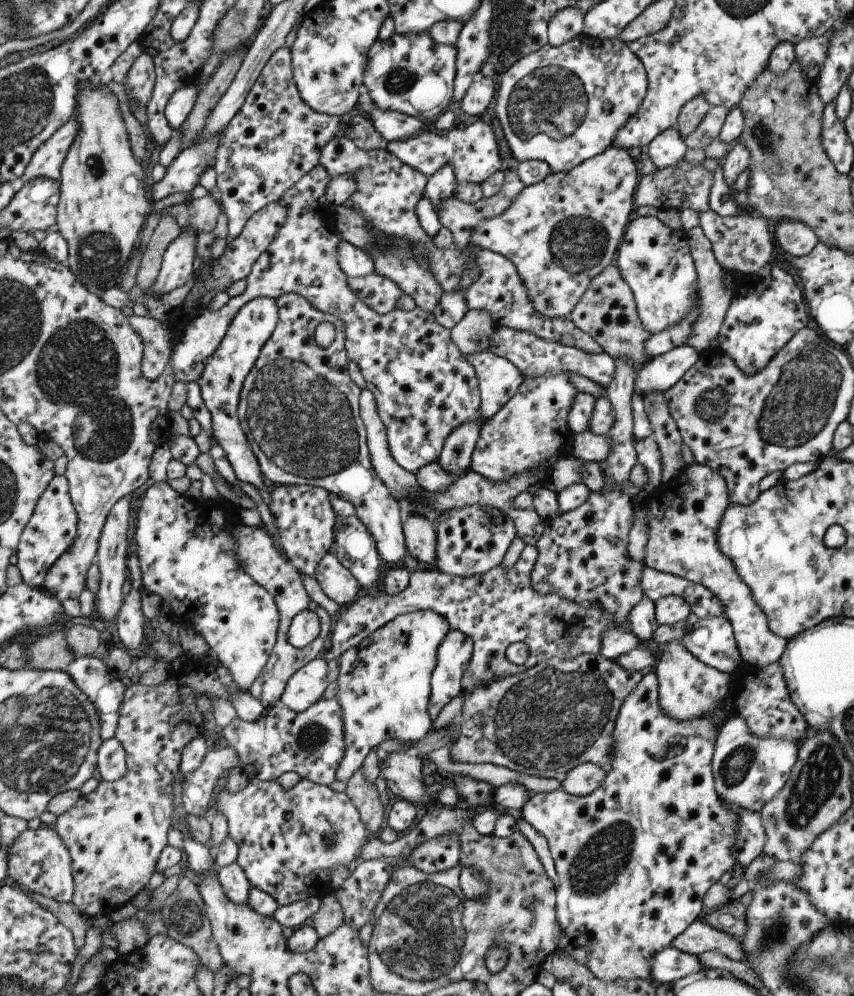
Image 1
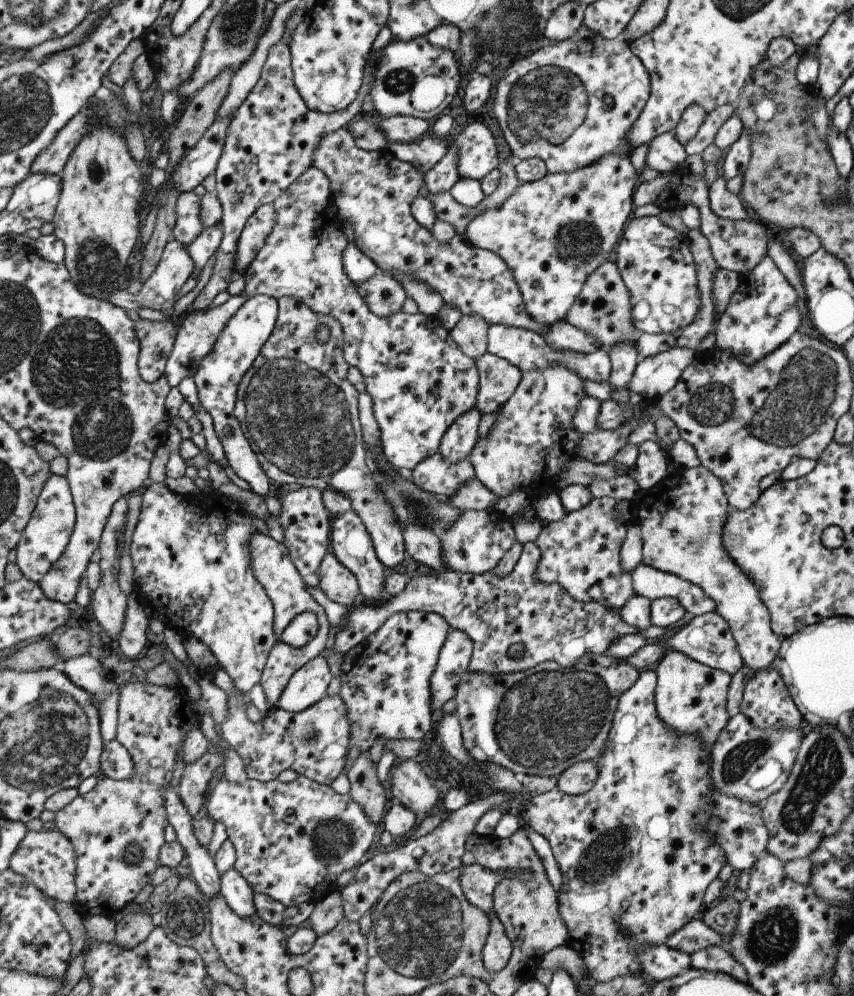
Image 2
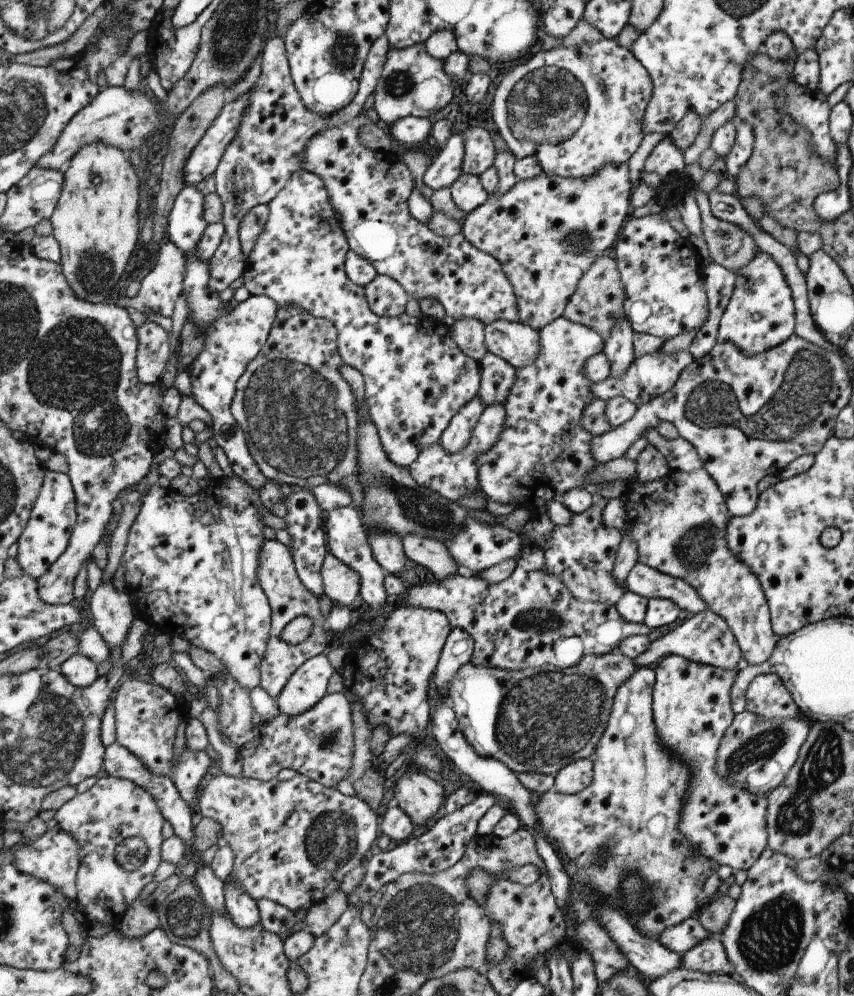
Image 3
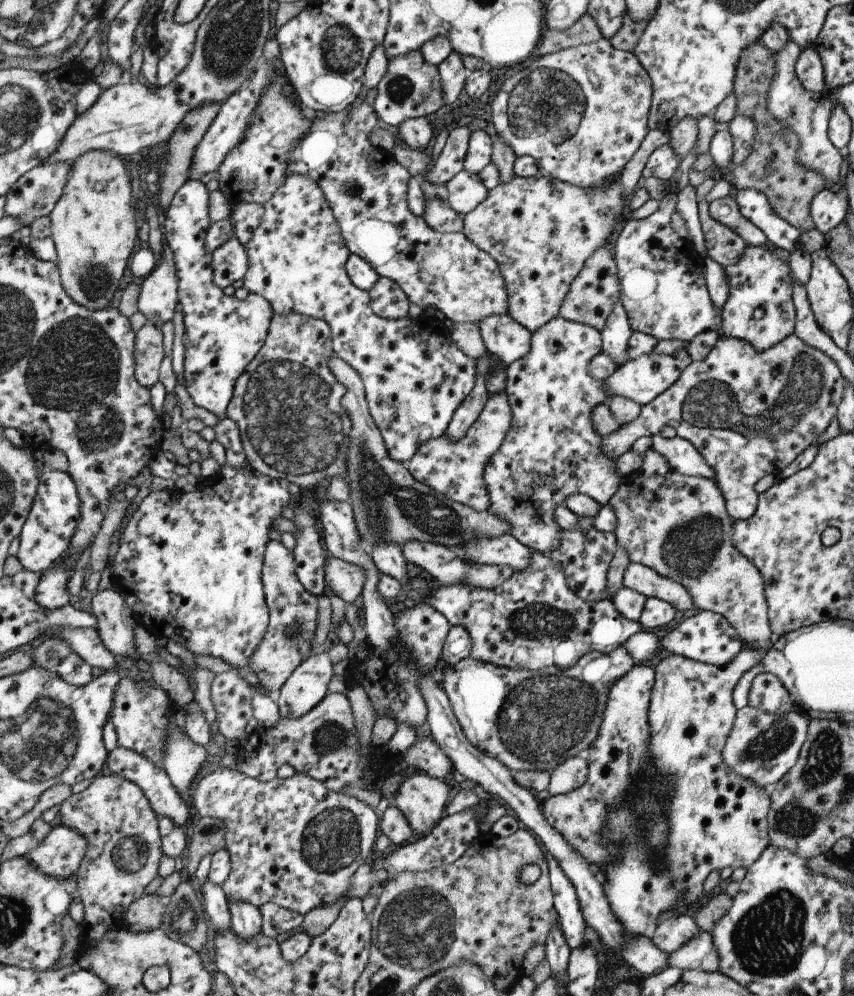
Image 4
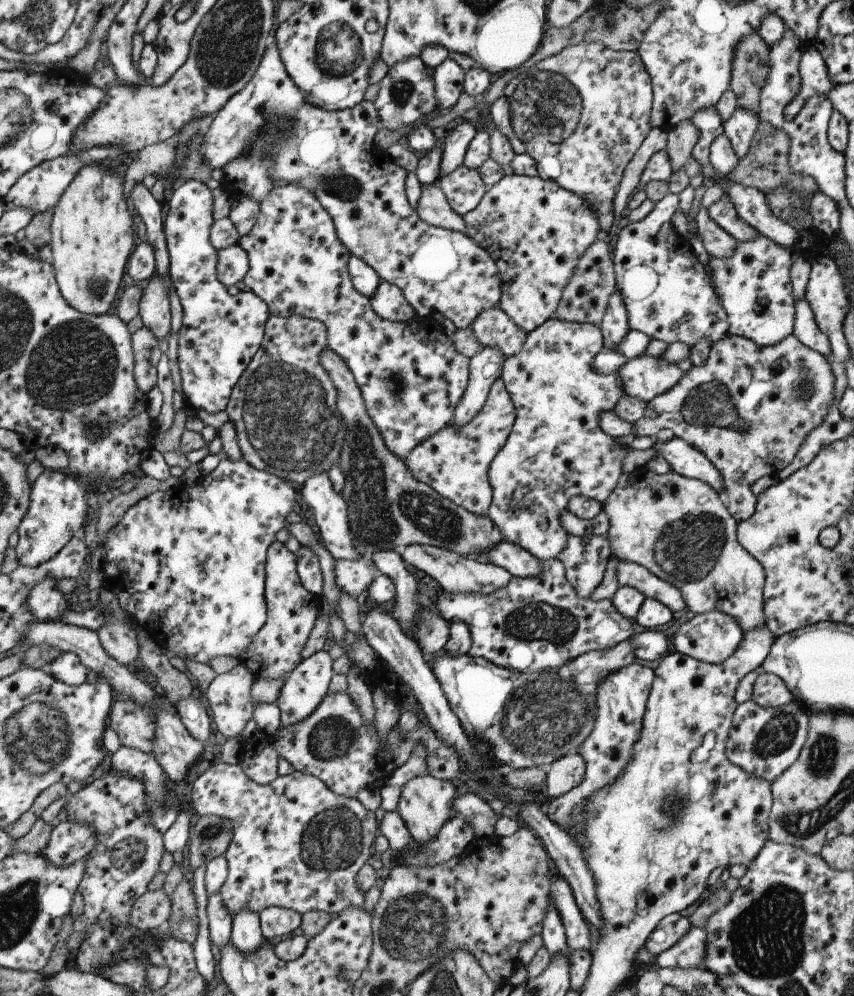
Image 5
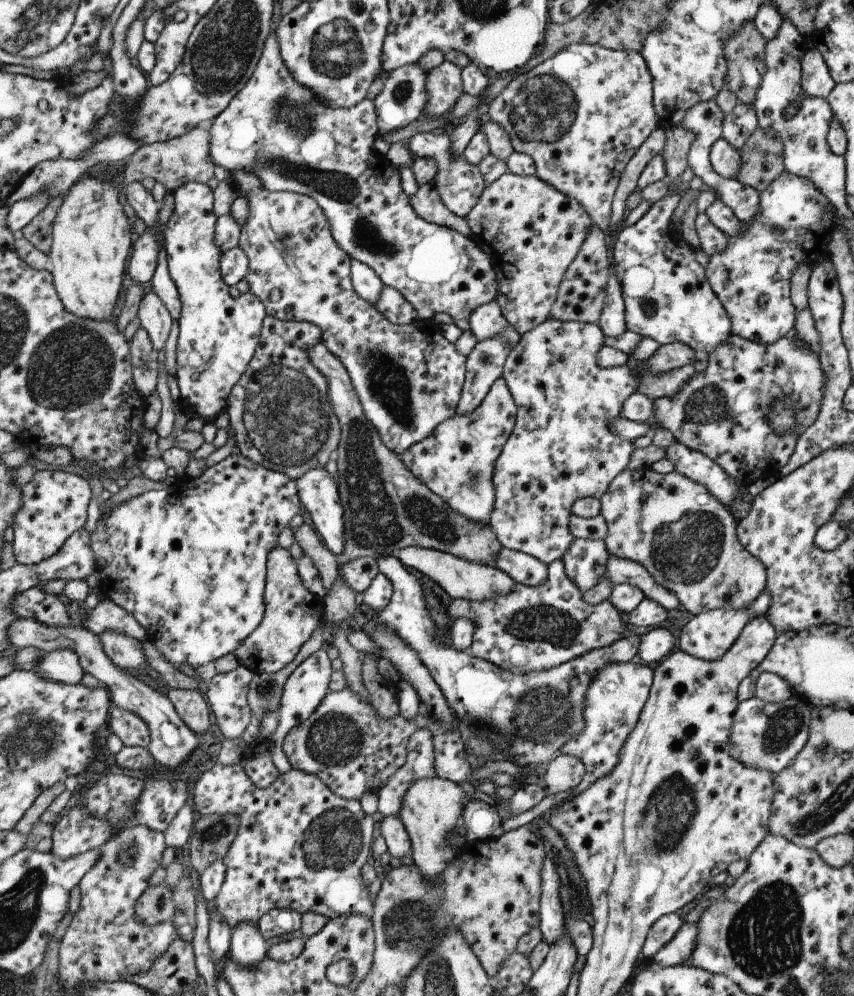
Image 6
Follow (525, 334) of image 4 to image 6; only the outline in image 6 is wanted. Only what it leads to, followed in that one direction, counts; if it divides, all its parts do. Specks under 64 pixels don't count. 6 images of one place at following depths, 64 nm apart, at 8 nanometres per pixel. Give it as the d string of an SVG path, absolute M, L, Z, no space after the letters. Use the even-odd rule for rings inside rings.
M495 301L482 304L468 314L471 334L479 341L500 337L511 349L518 343L520 334L503 318Z

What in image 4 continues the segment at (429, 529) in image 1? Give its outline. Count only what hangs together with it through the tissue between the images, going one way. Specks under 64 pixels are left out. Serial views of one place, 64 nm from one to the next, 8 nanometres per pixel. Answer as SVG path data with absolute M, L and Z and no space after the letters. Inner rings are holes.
M410 540L403 543L401 546L402 555L406 562L411 562L415 566L420 566L428 572L439 582L440 585L450 585L453 583L463 583L473 588L494 589L499 584L507 580L511 573L512 568L507 565L474 565L469 564L467 561L459 558L452 549L446 546L432 543L419 542L418 540Z

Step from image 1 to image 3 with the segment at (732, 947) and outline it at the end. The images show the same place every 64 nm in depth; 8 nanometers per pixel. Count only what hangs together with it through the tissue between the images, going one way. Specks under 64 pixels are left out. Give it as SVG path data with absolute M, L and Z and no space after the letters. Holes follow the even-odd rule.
M689 917L679 924L664 929L657 940L665 946L665 948L682 955L691 947L705 940L708 934L697 919Z

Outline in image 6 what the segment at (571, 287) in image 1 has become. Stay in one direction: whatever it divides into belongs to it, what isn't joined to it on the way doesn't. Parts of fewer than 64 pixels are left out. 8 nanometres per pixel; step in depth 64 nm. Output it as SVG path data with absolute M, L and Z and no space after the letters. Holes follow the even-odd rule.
M503 173L497 180L486 184L477 204L464 216L470 230L470 238L489 256L498 284L496 299L503 318L520 334L539 326L548 318L555 302L558 284L564 270L575 258L592 224L584 208L571 197L544 183L535 175Z

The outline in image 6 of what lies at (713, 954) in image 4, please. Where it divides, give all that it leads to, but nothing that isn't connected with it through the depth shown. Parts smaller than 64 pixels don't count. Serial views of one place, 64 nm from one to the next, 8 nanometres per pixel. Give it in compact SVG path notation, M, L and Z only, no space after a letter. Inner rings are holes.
M681 923L675 936L652 956L651 962L658 967L683 965L695 948L696 932L696 924Z

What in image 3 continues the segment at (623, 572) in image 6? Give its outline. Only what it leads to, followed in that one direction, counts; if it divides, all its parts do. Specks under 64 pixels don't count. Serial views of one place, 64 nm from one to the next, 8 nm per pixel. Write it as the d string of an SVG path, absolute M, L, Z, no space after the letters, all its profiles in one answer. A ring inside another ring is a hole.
M639 562L629 570L624 583L627 590L636 595L646 599L659 597L670 600L689 614L697 614L708 608L690 584Z

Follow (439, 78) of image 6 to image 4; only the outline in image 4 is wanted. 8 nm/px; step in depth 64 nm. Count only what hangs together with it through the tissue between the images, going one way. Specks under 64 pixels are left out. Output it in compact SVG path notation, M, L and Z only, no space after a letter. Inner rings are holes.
M451 51L437 66L444 104L457 105L463 96L464 80L469 70L462 63L460 54Z

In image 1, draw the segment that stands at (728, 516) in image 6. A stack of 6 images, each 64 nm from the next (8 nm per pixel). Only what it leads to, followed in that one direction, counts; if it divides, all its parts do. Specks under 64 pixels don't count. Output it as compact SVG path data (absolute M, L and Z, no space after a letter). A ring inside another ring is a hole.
M637 463L629 472L628 480L635 488L640 489L635 505L645 508L647 512L647 543L642 563L652 570L701 584L723 604L723 617L730 623L738 654L747 669L763 668L775 663L781 656L787 639L769 631L767 618L759 604L753 600L749 586L737 576L731 560L723 556L717 546L715 532L729 505L727 486L717 472L703 464L691 464L682 472L685 484L678 488L676 494L668 494L662 481L651 490L643 489L647 484L647 476L643 472L643 466Z

